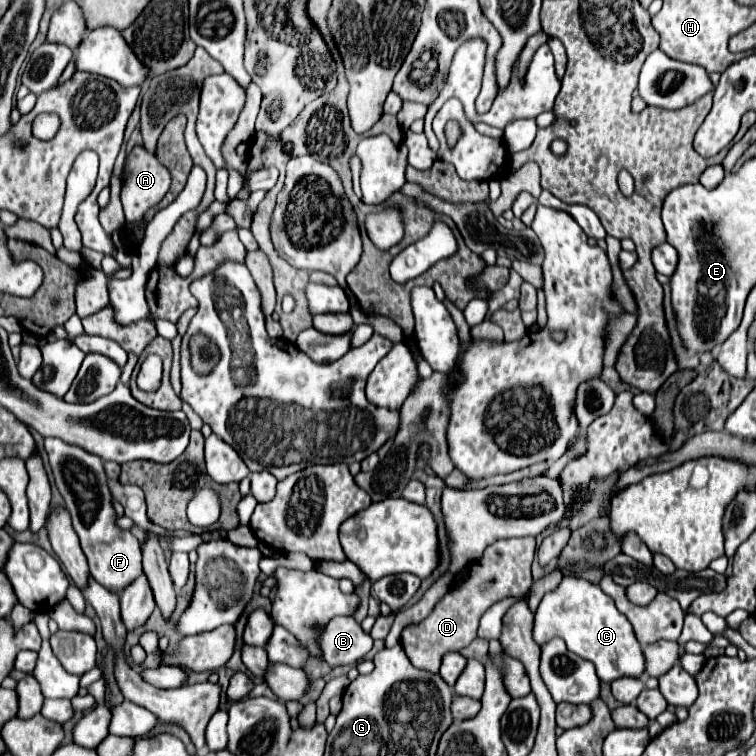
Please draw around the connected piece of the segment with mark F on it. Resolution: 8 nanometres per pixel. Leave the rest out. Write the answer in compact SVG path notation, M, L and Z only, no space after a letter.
M53 437L45 439L45 449L49 455L57 489L65 499L67 511L71 513L73 529L89 561L91 577L99 585L109 589L111 593L119 593L123 587L133 583L143 573L141 549L139 549L137 539L129 531L123 531L115 525L115 511L111 507L111 491L107 487L107 477L105 477L101 459L93 453L83 451L77 445L69 445Z

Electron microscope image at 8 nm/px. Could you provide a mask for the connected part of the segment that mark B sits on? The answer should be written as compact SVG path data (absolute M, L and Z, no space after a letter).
M353 617L331 619L319 635L323 657L331 669L361 661L373 647L373 637Z

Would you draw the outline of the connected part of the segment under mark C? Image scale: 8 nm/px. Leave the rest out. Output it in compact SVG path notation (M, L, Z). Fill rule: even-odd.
M563 577L559 587L545 593L533 621L533 639L543 645L545 641L561 637L567 649L595 665L601 681L615 681L619 677L641 677L645 671L643 647L633 635L631 623L617 611L613 599L581 577Z

